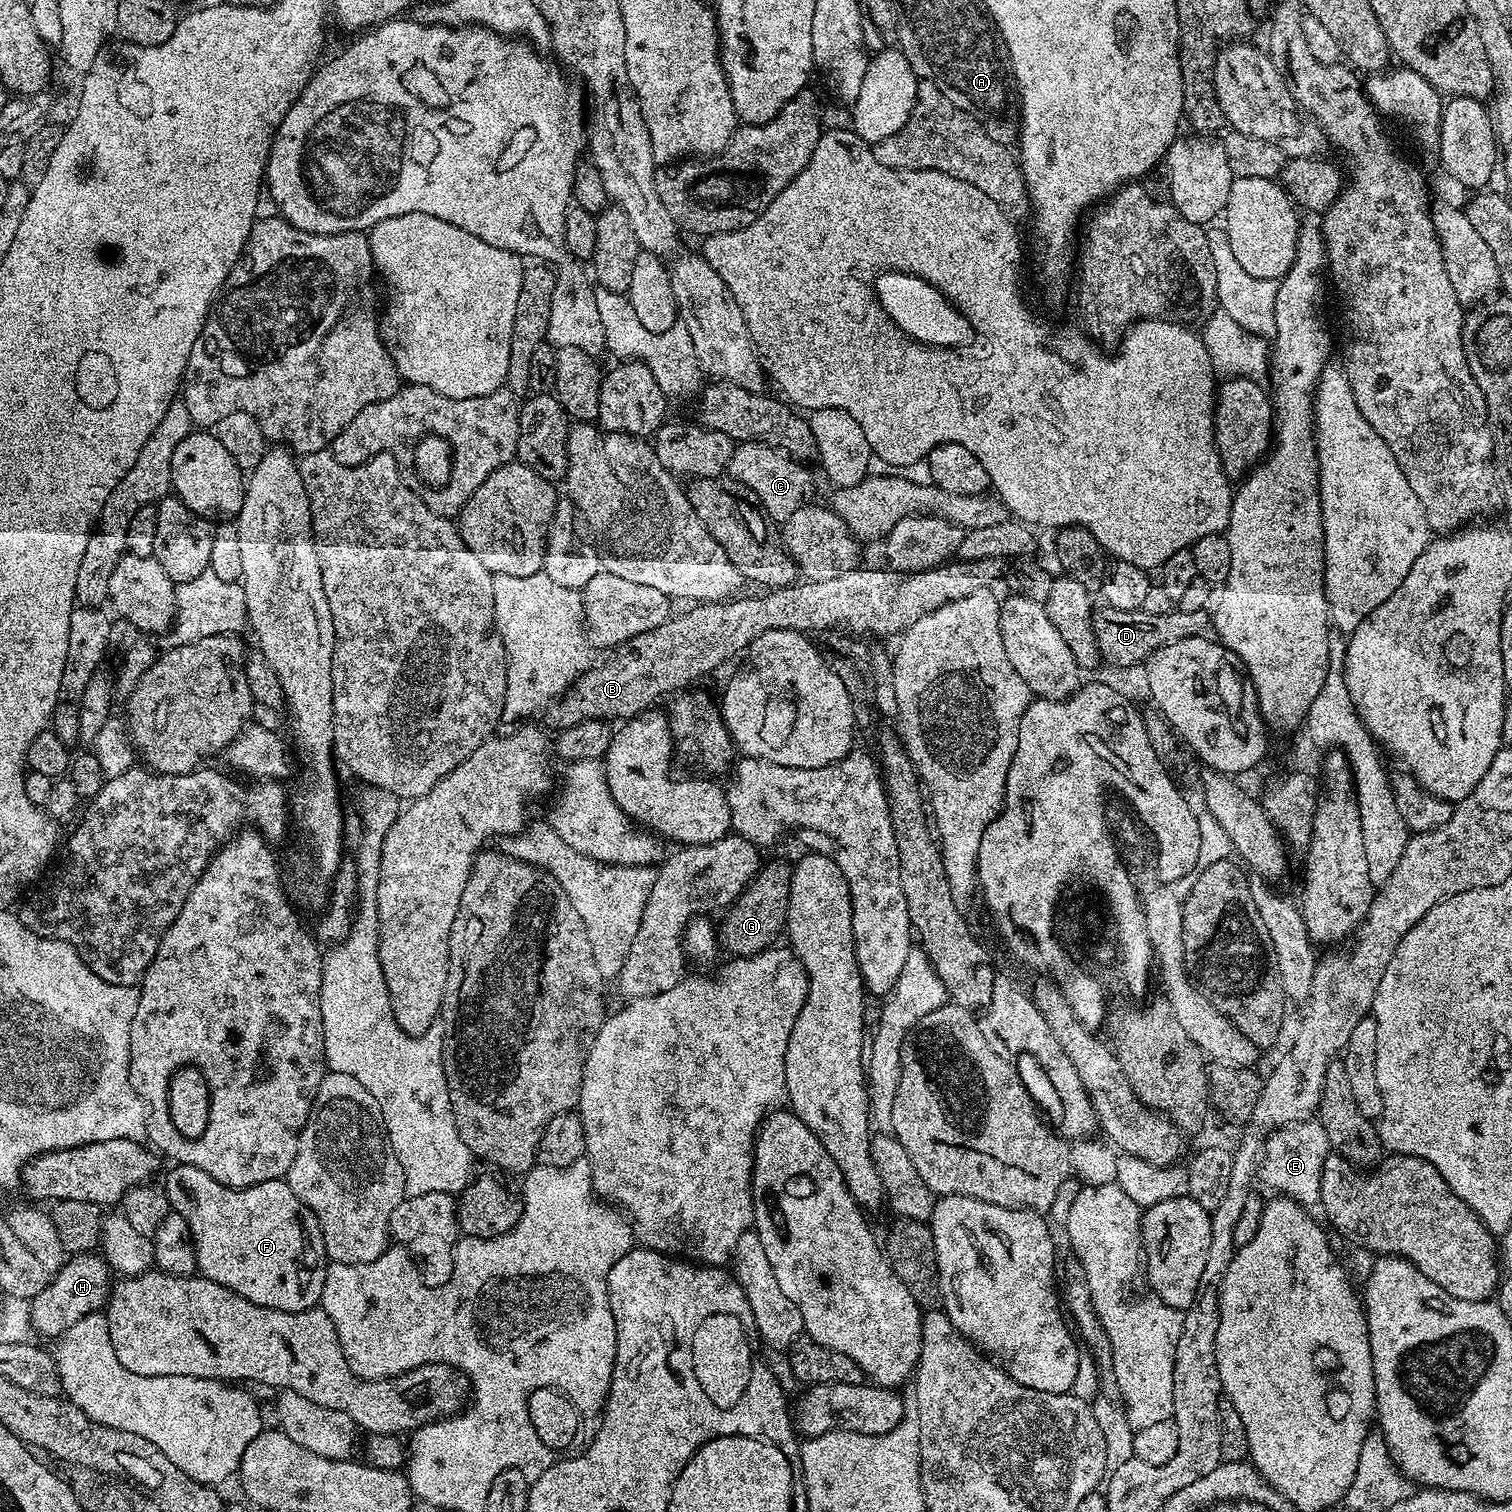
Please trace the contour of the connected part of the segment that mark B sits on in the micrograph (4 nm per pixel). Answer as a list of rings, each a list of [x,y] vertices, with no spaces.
[[[998,558],[957,559],[925,572],[903,573],[861,566],[838,578],[804,580],[749,600],[697,603],[689,607],[692,608],[689,612],[673,615],[662,626],[630,638],[615,654],[609,655],[612,656],[609,660],[593,663],[559,700],[547,706],[543,723],[549,729],[563,730],[587,720],[623,722],[634,718],[660,702],[656,700],[667,692],[675,693],[680,690],[675,688],[699,676],[708,676],[739,652],[741,655],[766,630],[822,634],[840,629],[861,638],[899,637],[918,618],[926,618],[926,614],[934,614],[934,610],[958,602],[958,598],[970,598],[977,590],[992,588],[995,580],[1005,575],[1004,567],[1005,561]]]

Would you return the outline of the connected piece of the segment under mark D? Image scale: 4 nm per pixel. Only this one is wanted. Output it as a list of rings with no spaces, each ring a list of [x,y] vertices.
[[[1100,606],[1093,611],[1094,638],[1098,642],[1101,661],[1116,668],[1132,668],[1143,665],[1154,650],[1166,646],[1170,642],[1178,642],[1182,638],[1199,636],[1210,628],[1210,616],[1205,609],[1181,612],[1173,610],[1166,614],[1146,614],[1143,610],[1114,610]]]

